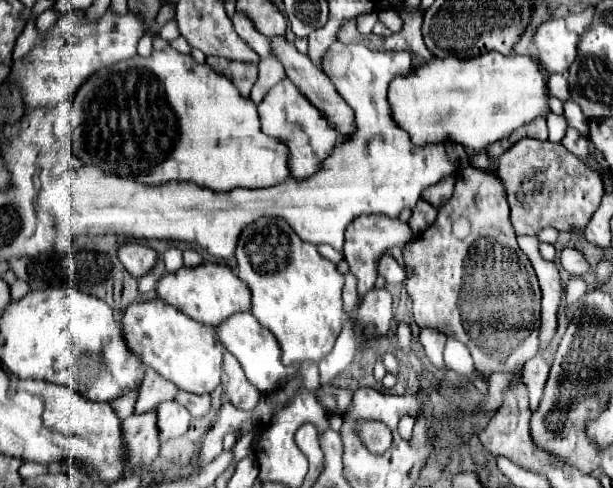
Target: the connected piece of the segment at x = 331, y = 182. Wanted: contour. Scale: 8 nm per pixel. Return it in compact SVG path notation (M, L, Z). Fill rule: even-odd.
M335 42L325 60L323 72L335 84L339 96L351 106L355 112L355 130L349 138L341 138L333 154L325 162L319 164L319 170L305 178L295 180L287 178L281 184L269 188L237 188L227 194L213 192L201 188L193 182L167 182L159 186L137 184L133 178L121 178L113 172L107 172L99 166L81 166L77 170L69 170L63 176L50 181L49 188L40 188L37 192L37 206L41 210L51 212L59 226L73 236L101 236L101 234L117 234L127 238L147 238L147 240L177 240L177 242L193 242L201 246L215 258L231 258L235 254L235 246L239 234L245 226L253 224L261 216L281 216L289 222L289 226L297 232L297 236L311 244L331 244L337 250L343 250L343 232L347 224L361 214L385 214L389 218L397 218L401 210L413 208L419 200L421 192L435 182L453 176L457 170L445 152L445 144L425 144L415 146L405 130L393 122L391 106L387 102L389 82L397 76L405 76L411 70L411 54L409 52L375 52L363 44L341 44Z

